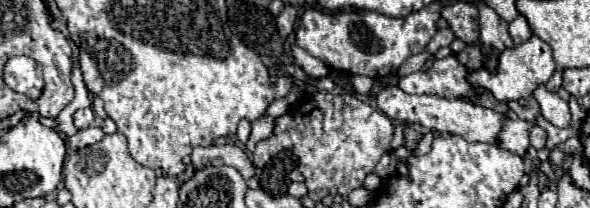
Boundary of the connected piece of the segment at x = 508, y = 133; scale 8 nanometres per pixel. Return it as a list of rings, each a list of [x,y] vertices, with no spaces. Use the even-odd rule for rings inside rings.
[[[506,119],[504,121],[504,127],[502,127],[500,135],[498,135],[498,143],[496,145],[522,157],[526,153],[528,145],[530,145],[528,143],[530,129],[532,129],[532,125],[528,121],[522,121],[522,119],[516,119],[516,121]]]

